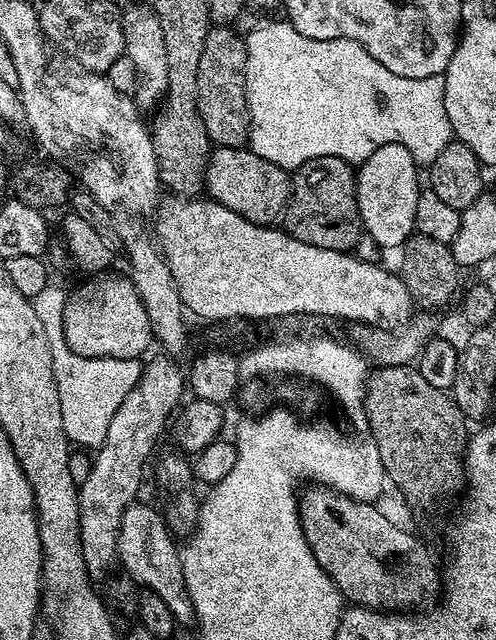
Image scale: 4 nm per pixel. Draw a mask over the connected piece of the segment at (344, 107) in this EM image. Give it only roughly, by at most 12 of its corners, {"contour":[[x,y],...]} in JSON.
{"contour":[[247,33],[248,144],[295,170],[454,139],[443,76]]}

